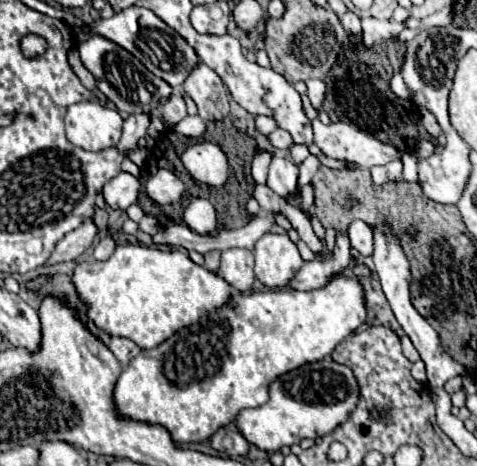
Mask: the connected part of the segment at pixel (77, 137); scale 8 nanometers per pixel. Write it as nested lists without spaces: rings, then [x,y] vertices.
[[[86,101],[68,107],[66,137],[72,145],[86,151],[104,151],[116,147],[122,135],[122,117],[118,111]]]

